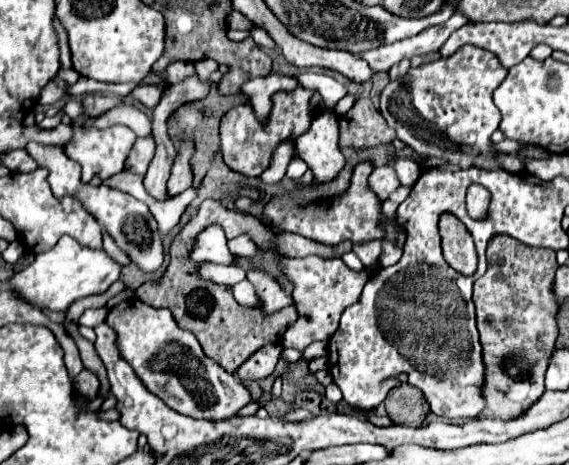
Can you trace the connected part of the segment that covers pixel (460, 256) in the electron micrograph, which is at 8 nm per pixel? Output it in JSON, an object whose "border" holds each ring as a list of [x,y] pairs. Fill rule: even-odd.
{"border":[[[443,213],[439,218],[439,233],[445,261],[463,275],[473,275],[477,269],[477,253],[473,237],[467,227],[451,213]]]}

